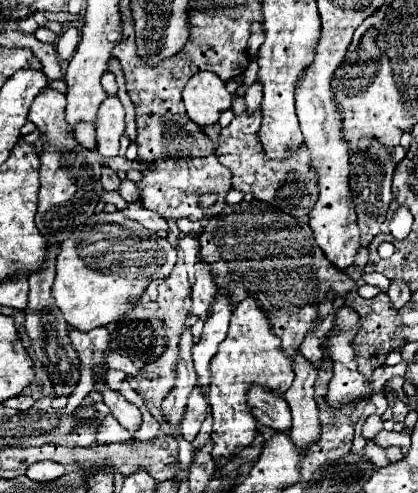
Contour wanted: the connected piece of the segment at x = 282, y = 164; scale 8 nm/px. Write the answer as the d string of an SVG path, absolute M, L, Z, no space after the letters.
M244 112L240 116L234 116L232 124L220 132L216 156L222 162L222 166L226 166L232 172L232 188L252 192L254 198L268 202L296 218L308 216L318 198L318 184L316 184L318 174L312 170L306 146L292 156L270 160L264 154L258 130L260 130L260 112Z

